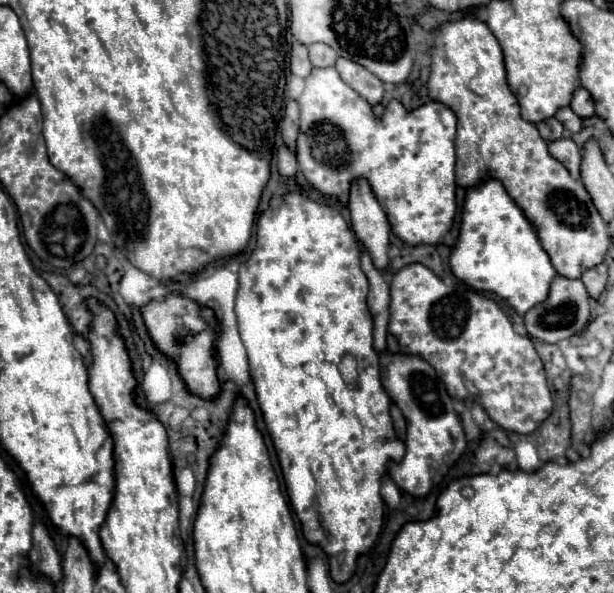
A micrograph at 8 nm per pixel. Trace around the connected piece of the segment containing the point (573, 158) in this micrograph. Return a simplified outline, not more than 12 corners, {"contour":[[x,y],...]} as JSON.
{"contour":[[571,137],[549,143],[549,153],[579,179],[581,147]]}

